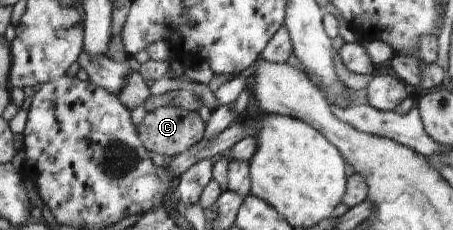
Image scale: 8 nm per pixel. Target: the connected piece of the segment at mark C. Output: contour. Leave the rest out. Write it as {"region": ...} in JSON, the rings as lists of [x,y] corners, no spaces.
{"region":[[[157,107],[147,112],[137,130],[149,150],[177,157],[204,138],[206,124],[197,111]]]}

